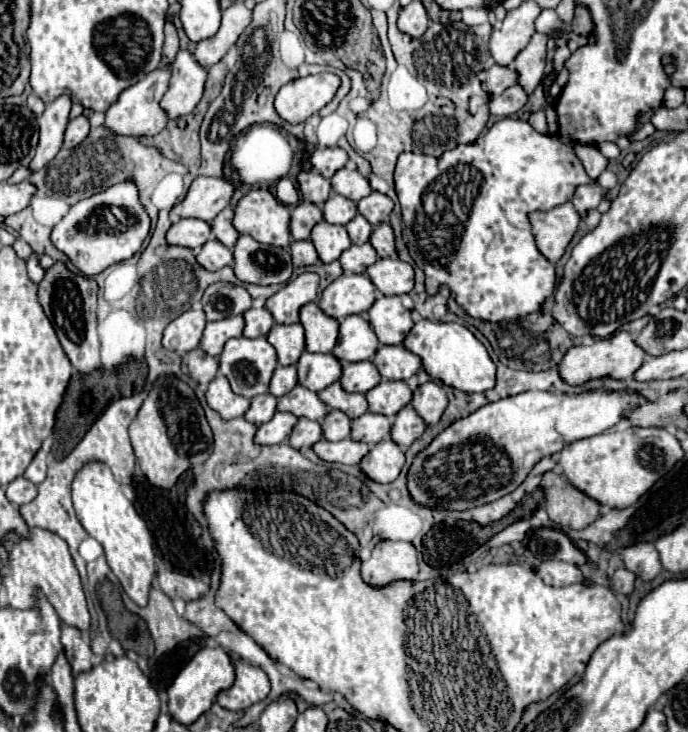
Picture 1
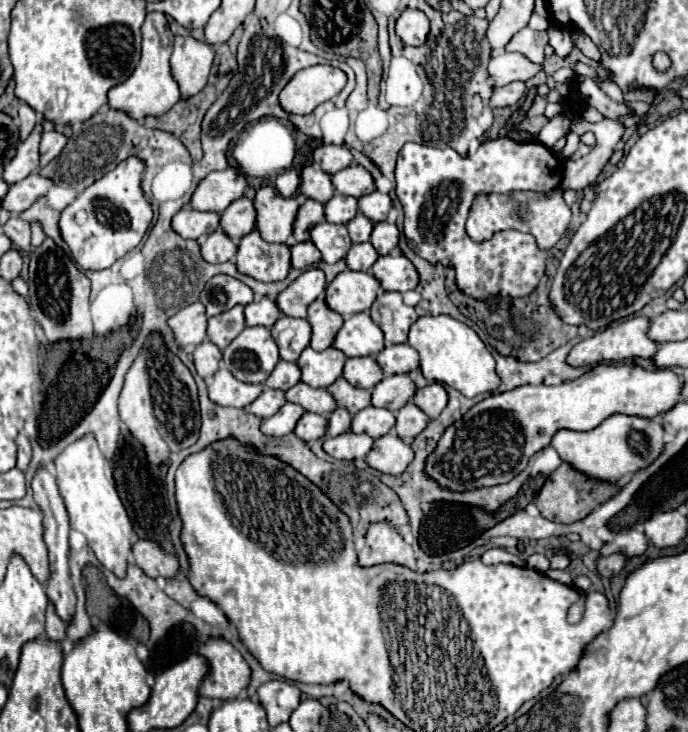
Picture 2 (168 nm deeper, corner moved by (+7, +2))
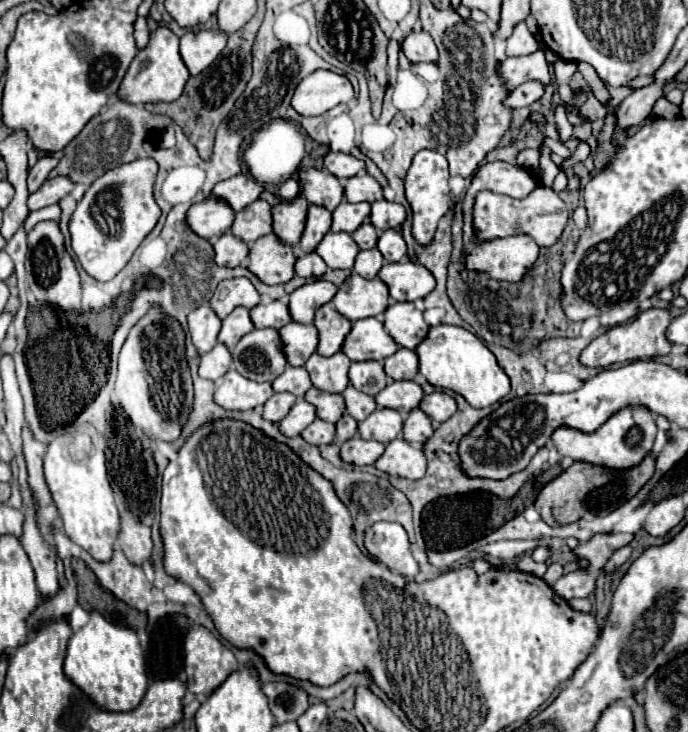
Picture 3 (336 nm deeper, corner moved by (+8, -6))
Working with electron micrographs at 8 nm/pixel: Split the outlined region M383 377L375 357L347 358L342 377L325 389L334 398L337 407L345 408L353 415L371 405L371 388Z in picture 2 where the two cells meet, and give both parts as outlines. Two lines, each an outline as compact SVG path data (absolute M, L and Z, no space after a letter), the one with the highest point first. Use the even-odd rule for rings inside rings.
M363 356L347 358L342 377L355 388L371 390L382 380L384 375L382 369L376 363L375 357Z
M344 377L337 378L325 389L336 401L337 407L345 408L350 415L371 405L371 390L355 388Z

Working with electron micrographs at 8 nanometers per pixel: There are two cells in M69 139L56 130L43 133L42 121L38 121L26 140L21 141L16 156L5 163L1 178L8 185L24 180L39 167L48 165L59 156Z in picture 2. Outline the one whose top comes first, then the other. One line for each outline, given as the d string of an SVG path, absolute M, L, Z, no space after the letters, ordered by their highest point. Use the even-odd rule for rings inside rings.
M38 121L26 140L21 141L16 156L5 163L1 178L8 185L16 184L24 180L31 172L39 170L40 167L40 141L43 135L42 121Z
M49 130L42 135L40 141L40 167L48 165L49 162L59 156L69 139L56 130Z

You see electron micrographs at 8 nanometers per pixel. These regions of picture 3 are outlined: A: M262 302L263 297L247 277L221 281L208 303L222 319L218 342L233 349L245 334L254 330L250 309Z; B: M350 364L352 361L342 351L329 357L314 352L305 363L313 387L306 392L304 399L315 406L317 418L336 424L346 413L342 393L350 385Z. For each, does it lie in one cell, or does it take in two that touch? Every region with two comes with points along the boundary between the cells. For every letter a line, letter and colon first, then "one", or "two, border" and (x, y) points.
A: two, border (249, 309), (243, 305), (237, 306), (222, 319)
B: two, border (313, 387), (327, 391), (341, 393)

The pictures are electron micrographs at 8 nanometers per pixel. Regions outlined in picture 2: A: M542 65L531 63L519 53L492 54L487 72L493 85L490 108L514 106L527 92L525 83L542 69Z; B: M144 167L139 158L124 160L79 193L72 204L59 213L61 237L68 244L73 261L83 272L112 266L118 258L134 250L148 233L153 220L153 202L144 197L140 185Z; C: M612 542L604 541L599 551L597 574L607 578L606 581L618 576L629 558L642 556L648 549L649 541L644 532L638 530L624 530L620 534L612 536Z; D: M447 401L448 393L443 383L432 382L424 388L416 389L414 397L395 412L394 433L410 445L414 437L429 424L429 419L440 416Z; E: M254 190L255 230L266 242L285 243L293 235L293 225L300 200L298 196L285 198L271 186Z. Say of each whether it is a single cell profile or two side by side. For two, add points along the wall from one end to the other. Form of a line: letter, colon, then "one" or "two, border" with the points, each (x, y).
A: two, border (524, 83), (521, 80), (514, 80), (506, 85), (493, 87)
B: one
C: two, border (600, 555), (620, 553), (626, 559)
D: two, border (411, 398), (411, 401), (429, 418)
E: one

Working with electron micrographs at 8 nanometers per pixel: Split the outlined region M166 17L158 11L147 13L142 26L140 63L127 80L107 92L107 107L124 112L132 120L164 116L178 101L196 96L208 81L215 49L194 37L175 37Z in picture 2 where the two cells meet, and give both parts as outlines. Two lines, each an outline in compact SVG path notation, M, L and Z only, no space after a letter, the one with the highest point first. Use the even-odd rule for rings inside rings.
M148 12L142 26L142 54L140 63L127 80L110 88L107 92L107 107L124 112L132 120L143 121L148 117L164 116L174 104L181 100L178 84L175 83L170 67L175 36L170 31L167 15Z
M190 36L175 37L170 67L181 100L196 96L206 86L215 49Z

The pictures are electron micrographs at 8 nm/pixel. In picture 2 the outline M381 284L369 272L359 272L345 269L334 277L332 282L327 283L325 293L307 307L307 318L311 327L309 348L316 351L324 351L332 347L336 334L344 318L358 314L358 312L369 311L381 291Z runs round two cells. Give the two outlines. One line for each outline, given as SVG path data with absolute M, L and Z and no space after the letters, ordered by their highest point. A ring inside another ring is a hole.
M345 269L327 283L325 301L343 318L369 311L381 291L381 284L369 272Z
M325 295L319 296L307 307L307 318L311 327L309 348L324 351L332 347L344 318L326 304Z

